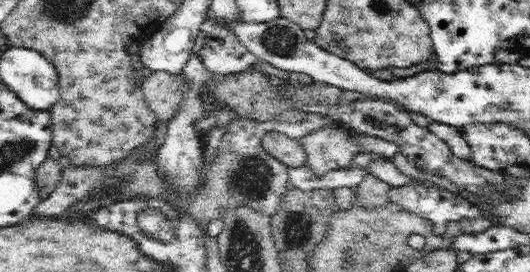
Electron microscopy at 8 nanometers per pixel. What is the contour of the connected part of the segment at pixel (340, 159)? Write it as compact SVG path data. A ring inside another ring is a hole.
M334 120L328 126L308 132L306 136L298 138L306 153L308 168L318 177L349 166L352 159L360 152L359 136L362 132L348 127L340 120Z

